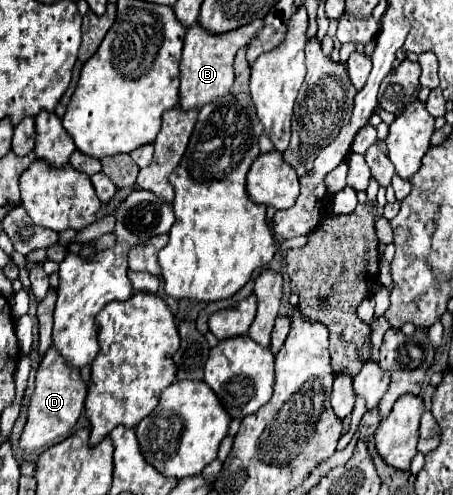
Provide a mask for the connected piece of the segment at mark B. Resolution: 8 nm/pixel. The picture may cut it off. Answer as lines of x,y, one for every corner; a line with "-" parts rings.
253,21
249,25
243,25
231,33
223,35
211,35
203,31
197,23
189,27
185,35
185,47
181,57
181,89
179,89
179,107
183,111
189,109
201,109
201,105
209,101
217,101
225,97
225,93
231,91
233,85
233,59
235,53
247,45
263,27
263,21

